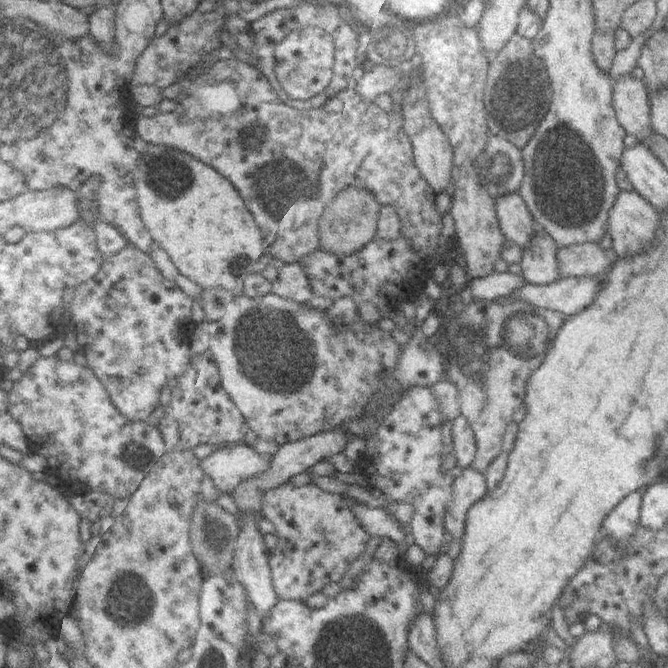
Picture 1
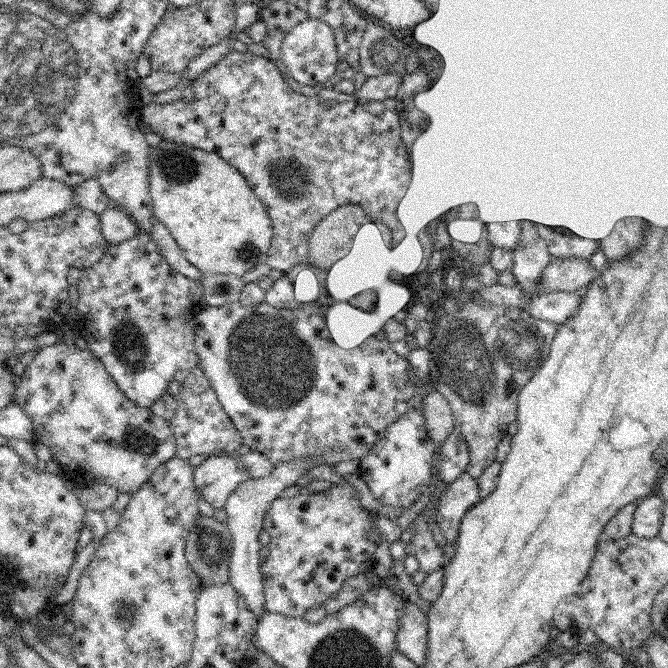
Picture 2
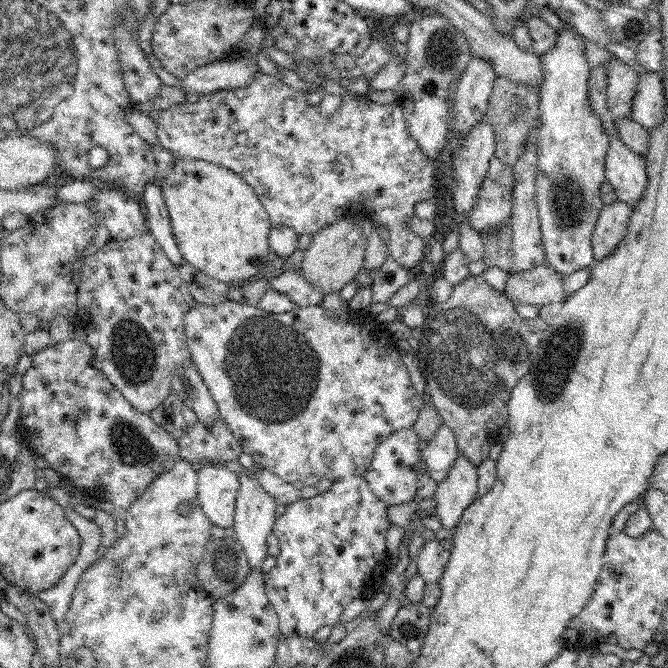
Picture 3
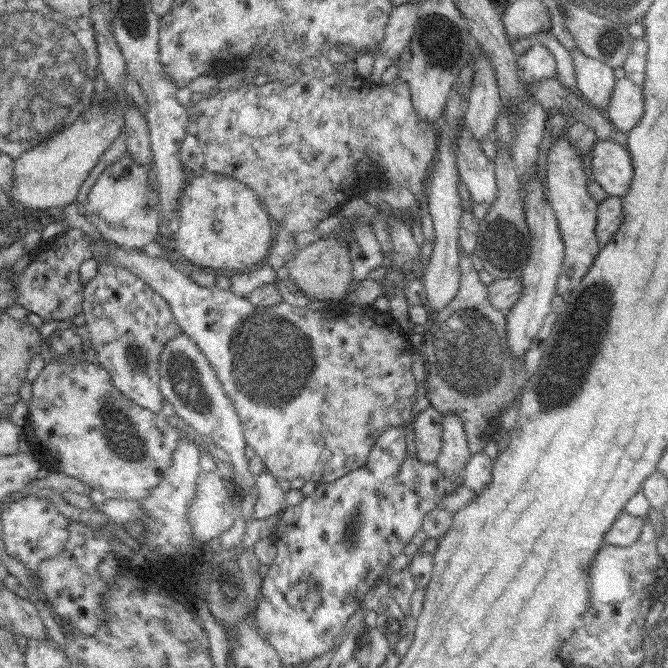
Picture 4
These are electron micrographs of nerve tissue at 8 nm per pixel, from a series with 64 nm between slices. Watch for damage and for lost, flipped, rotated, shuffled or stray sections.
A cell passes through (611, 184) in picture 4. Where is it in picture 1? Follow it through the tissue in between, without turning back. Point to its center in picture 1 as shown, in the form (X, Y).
(649, 179)

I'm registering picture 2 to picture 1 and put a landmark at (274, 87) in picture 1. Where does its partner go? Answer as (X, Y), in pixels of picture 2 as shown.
(280, 75)

